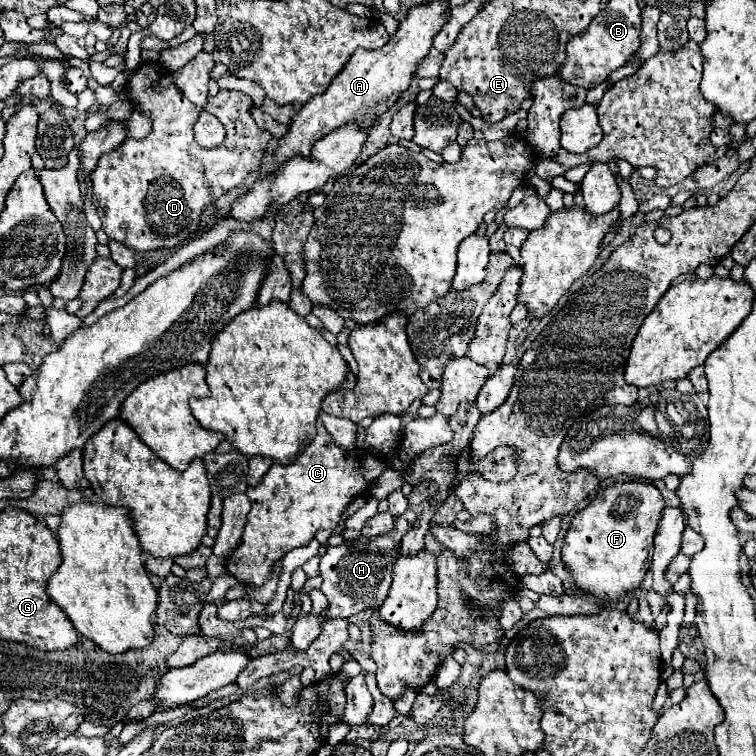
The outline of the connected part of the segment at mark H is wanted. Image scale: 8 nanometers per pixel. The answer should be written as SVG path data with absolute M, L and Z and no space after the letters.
M407 510L403 516L394 518L393 532L379 538L359 538L353 542L343 542L341 546L329 546L321 556L321 578L323 592L329 600L327 614L329 618L353 616L365 608L383 604L391 586L391 570L401 538L411 530L417 514Z

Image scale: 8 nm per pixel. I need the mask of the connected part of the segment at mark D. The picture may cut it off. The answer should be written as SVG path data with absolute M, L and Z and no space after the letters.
M143 62L129 78L125 86L125 98L151 120L151 134L143 140L127 138L119 148L103 154L99 158L97 168L91 172L93 182L93 202L97 206L97 214L103 222L103 230L111 240L125 244L131 250L159 250L173 248L183 244L197 230L201 222L201 214L209 204L213 204L219 196L239 186L253 170L259 168L267 142L271 134L261 130L249 114L251 98L243 92L235 90L219 90L219 94L211 96L205 110L221 120L227 130L225 142L215 150L203 150L193 140L193 124L199 118L199 108L195 108L175 86L173 74L159 62Z

